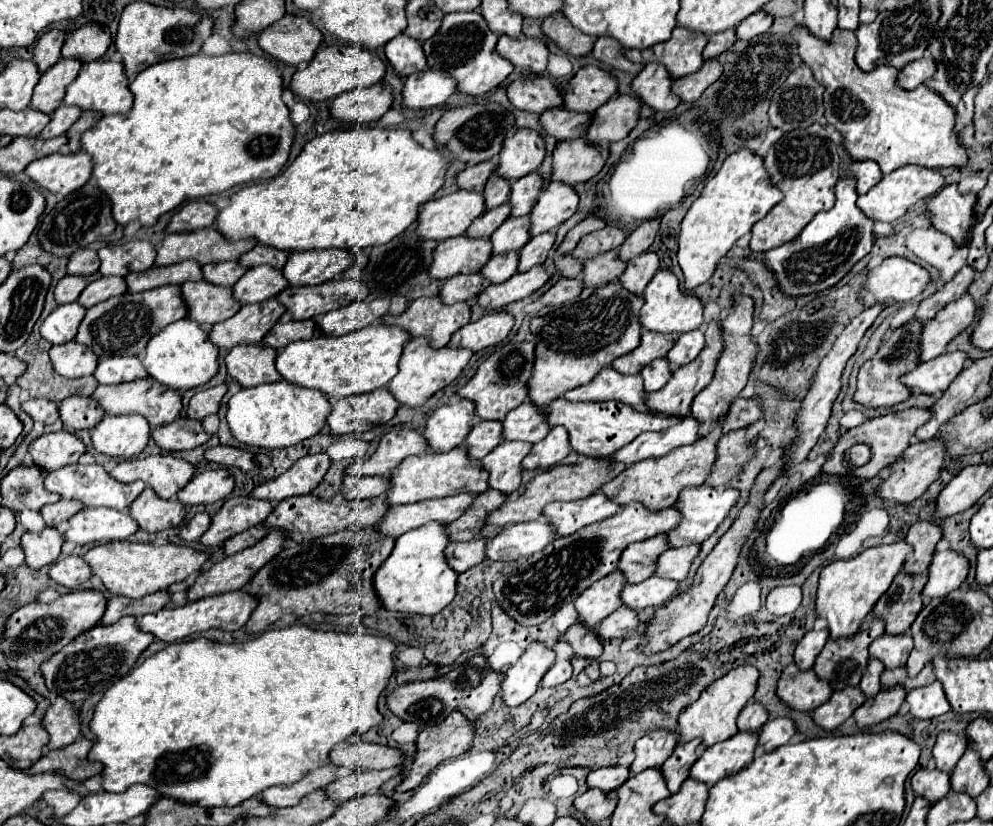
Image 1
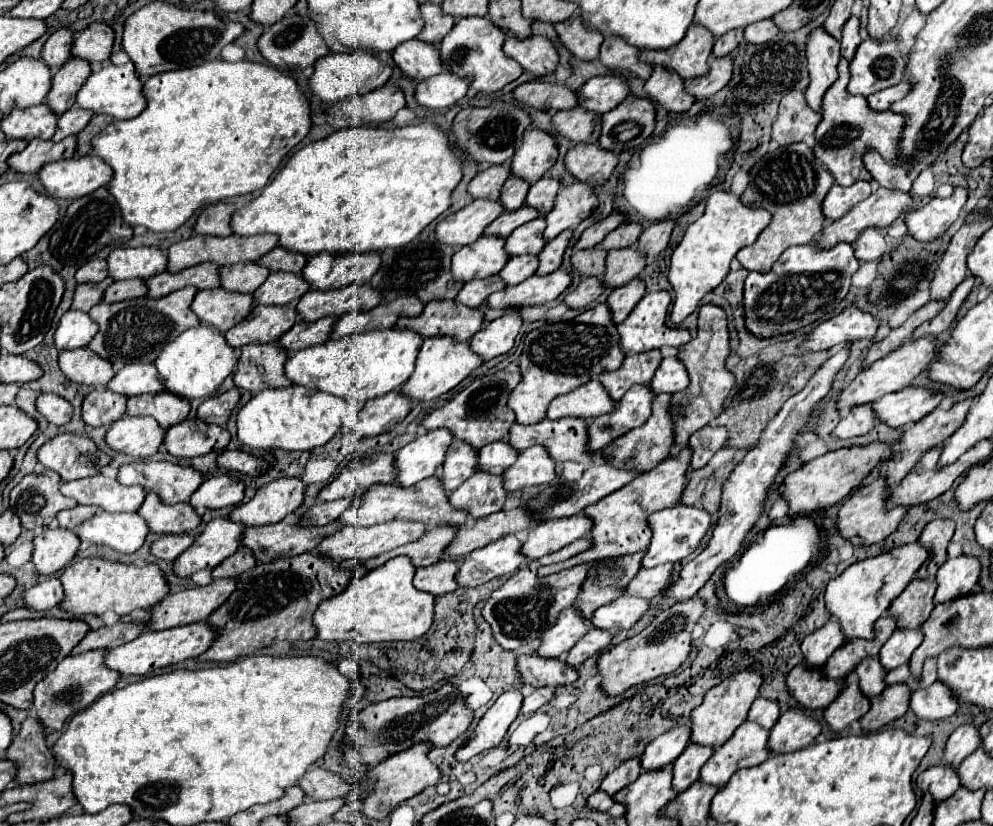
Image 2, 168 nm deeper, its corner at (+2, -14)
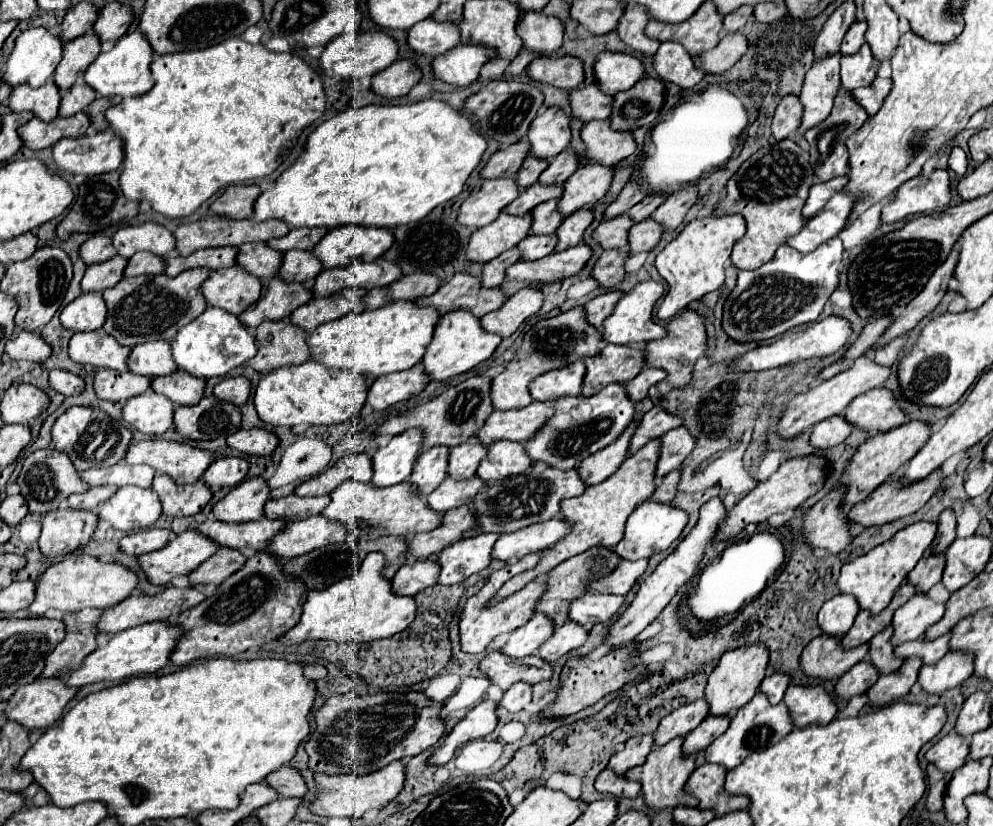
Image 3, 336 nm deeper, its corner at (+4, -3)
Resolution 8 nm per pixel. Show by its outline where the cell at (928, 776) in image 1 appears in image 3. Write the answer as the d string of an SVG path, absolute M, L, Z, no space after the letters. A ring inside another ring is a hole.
M950 732L926 752L926 762L936 764L936 768L940 768L946 776L950 776L966 762L968 746L970 746L970 738Z

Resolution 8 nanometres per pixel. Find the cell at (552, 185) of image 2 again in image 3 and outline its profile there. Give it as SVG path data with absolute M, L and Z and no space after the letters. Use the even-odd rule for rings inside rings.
M566 148L564 152L560 152L548 162L548 168L540 174L538 182L540 184L564 184L568 176L574 174L576 168L578 168L578 156L574 154L572 148Z

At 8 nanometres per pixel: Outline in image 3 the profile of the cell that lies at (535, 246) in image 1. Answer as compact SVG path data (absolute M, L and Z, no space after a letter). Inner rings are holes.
M590 208L576 210L572 216L568 216L568 218L560 224L560 228L556 230L558 244L556 244L554 252L562 252L562 250L566 250L566 248L578 246L578 242L582 240L584 230L590 226L592 220L594 220L594 212L592 212Z

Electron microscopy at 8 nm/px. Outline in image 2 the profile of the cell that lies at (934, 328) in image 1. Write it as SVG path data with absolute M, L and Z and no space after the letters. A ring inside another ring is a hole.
M930 337L930 339L918 339L918 343L902 345L900 349L892 351L884 359L878 359L876 363L872 363L868 369L860 371L856 375L856 379L846 389L840 391L840 395L836 399L836 409L842 411L846 407L866 405L866 403L872 403L874 399L880 399L882 395L888 395L888 393L894 393L894 391L900 391L900 389L908 387L910 381L934 361L934 357L936 357L934 337Z

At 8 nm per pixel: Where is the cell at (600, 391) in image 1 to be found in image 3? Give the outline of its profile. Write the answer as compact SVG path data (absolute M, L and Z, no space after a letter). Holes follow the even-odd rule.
M584 362L546 372L530 384L530 394L538 402L554 402L564 396L580 396L584 386Z

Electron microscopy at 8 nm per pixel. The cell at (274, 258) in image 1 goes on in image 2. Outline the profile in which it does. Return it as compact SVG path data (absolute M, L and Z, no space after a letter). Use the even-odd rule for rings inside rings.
M276 247L274 251L266 253L258 263L268 267L270 271L290 271L290 273L300 273L302 267L306 265L308 257L302 253L294 253L294 251L286 251L284 247Z

